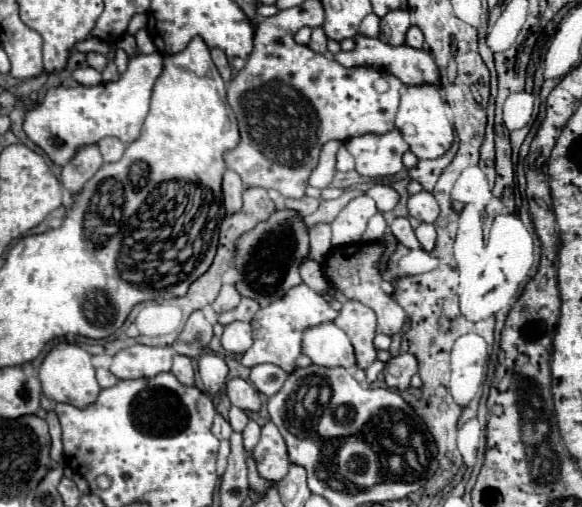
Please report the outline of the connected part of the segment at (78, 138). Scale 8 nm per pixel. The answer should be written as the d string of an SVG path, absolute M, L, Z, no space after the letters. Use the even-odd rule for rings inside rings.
M139 54L129 60L127 70L119 76L117 82L101 82L97 86L77 88L49 88L43 102L27 110L23 130L27 138L37 144L57 166L65 166L79 148L97 144L105 136L115 136L129 144L139 138L141 124L149 110L153 82L161 74L161 68L161 54Z

